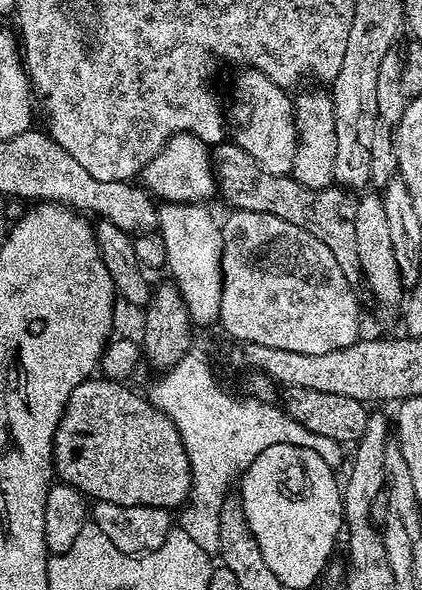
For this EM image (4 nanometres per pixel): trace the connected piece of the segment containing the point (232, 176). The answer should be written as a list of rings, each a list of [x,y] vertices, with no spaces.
[[[222,143],[211,149],[213,171],[217,179],[216,192],[230,206],[230,210],[255,211],[275,215],[279,219],[287,219],[287,223],[295,223],[295,227],[303,227],[319,243],[327,243],[331,255],[339,263],[343,275],[347,275],[347,283],[357,287],[362,284],[359,251],[355,240],[355,211],[358,198],[348,190],[337,185],[325,189],[303,187],[292,175],[271,175],[271,171],[263,171],[251,155],[241,145]]]

